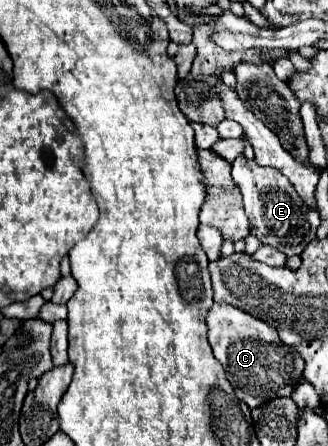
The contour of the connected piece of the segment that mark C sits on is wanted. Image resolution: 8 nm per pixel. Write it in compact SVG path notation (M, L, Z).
M213 303L207 313L207 327L215 357L225 367L227 377L235 387L235 395L247 403L249 409L255 409L273 397L289 397L293 393L297 381L303 375L305 361L301 361L293 347L285 347L281 343L273 327L229 303Z

